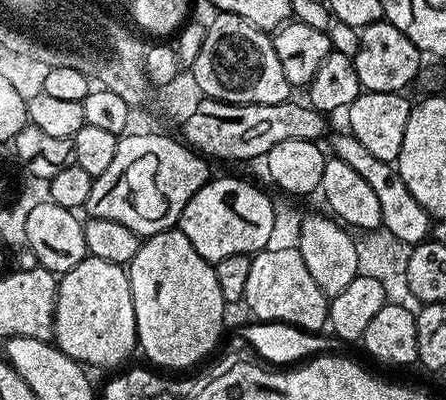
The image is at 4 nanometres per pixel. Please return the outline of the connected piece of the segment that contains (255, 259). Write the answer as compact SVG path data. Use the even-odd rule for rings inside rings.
M264 249L252 255L243 306L254 314L258 323L285 322L301 330L321 332L329 321L329 303L311 272L307 272L307 264L303 264L303 256L297 249L283 252Z

